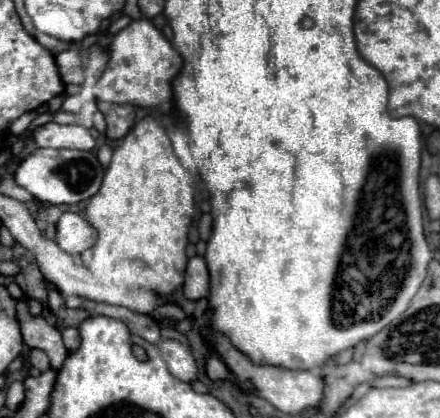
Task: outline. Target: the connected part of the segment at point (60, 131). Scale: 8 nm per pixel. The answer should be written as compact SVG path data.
M54 121L42 125L34 133L34 141L38 147L80 149L80 151L90 151L96 145L96 141L92 139L92 135L86 127L82 127L82 125L58 125Z

